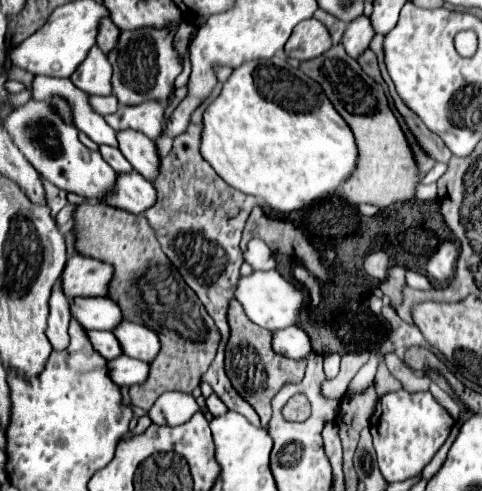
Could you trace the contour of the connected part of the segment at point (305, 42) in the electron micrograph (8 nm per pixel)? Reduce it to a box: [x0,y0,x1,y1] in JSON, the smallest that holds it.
[284,18,332,60]

